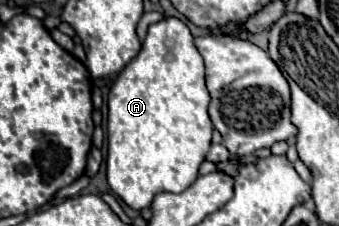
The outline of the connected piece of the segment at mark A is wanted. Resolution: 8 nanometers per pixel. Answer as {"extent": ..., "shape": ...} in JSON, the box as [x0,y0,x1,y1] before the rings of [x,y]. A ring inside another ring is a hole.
{"extent":[107,16,213,210],"shape":[[[167,16],[161,22],[151,24],[141,52],[119,72],[109,92],[107,182],[127,206],[133,210],[147,210],[155,194],[179,194],[195,182],[197,170],[211,146],[213,124],[207,108],[209,92],[205,88],[205,66],[187,24],[175,16]]]}

